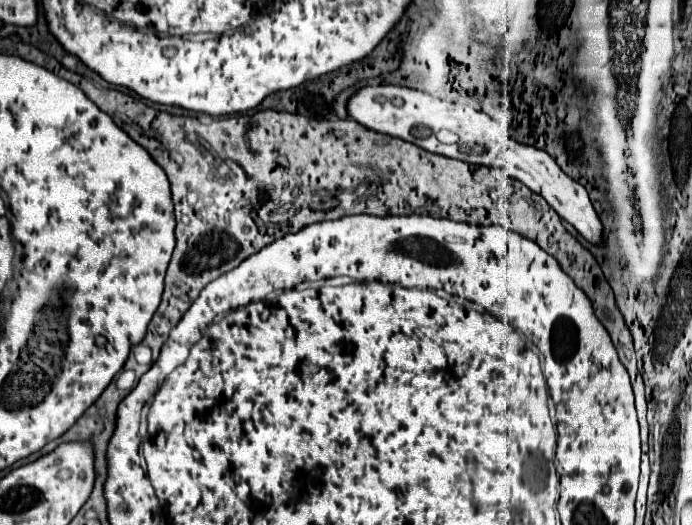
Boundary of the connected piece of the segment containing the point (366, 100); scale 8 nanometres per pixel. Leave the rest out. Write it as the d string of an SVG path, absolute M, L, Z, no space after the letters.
M370 85L360 89L350 99L348 113L352 119L356 119L358 123L362 123L372 131L400 137L430 153L486 167L502 167L512 179L522 181L534 193L542 195L550 203L550 207L564 221L568 221L588 243L592 245L602 243L602 223L588 199L586 189L574 179L570 179L546 151L536 149L532 145L516 143L510 137L508 125L496 123L486 113L474 109L466 111L466 105L456 103L450 105L446 101L436 101L424 91L396 85L378 85L378 87Z

